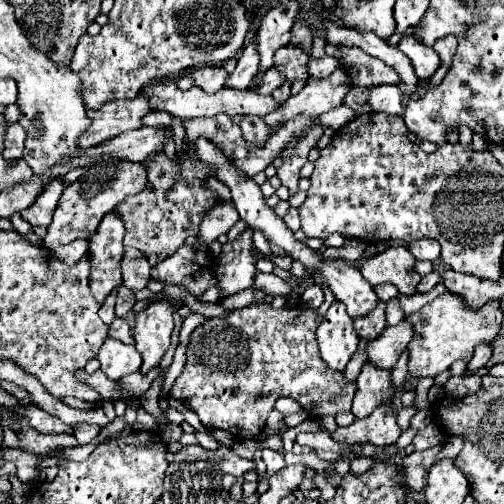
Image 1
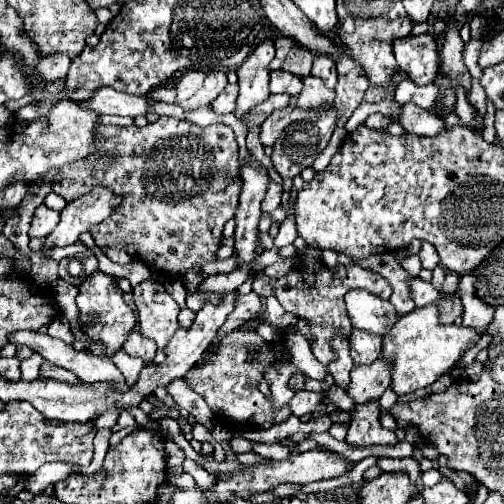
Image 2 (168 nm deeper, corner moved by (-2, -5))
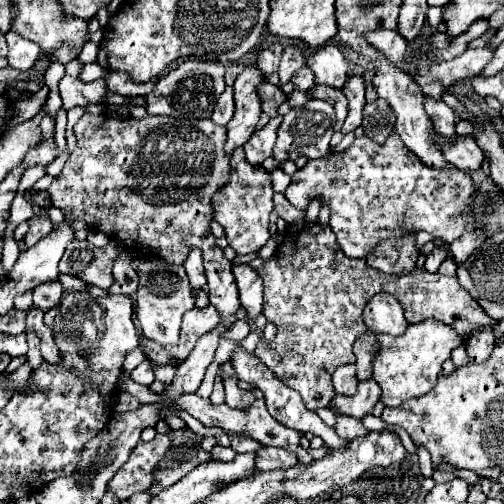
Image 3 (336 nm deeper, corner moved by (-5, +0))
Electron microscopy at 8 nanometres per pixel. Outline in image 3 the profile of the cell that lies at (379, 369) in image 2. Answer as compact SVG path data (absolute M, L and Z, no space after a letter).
M370 378L364 384L358 384L358 392L354 396L332 398L328 408L338 414L344 414L344 416L364 418L366 414L372 412L374 404L378 402L378 396L380 396L380 386Z

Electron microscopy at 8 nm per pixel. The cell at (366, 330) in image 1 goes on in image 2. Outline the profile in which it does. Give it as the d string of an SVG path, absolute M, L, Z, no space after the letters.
M353 329L349 335L351 357L355 365L371 365L383 349L383 339L373 333L365 333L361 329Z

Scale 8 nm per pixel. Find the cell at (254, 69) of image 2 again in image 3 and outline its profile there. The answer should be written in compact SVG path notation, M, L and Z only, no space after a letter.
M248 66L234 82L236 112L234 112L234 118L226 124L228 138L224 144L224 150L228 156L238 146L244 146L248 142L262 114L260 96L258 96L258 84L262 84L262 76L264 74L256 66Z

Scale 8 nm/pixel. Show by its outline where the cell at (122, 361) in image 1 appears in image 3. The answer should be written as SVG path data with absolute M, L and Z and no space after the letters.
M150 360L140 362L140 364L138 364L138 366L132 370L130 378L132 378L134 382L138 382L138 384L150 386L150 384L154 382L154 372L152 372L152 364L150 364Z

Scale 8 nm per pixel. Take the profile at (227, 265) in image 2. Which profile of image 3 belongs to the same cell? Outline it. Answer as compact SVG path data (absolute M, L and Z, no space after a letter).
M196 248L188 254L184 268L186 268L186 272L188 272L188 278L192 278L192 286L194 286L194 288L206 286L206 276L202 263L201 250Z

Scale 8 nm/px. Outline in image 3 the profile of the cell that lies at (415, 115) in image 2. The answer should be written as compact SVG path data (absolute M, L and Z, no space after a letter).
M438 136L440 148L444 148L446 160L456 168L468 168L478 170L484 162L484 152L478 148L478 144L470 136L458 136L454 144L444 142L442 136Z

